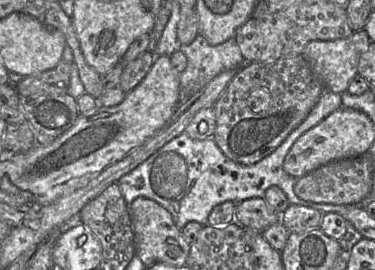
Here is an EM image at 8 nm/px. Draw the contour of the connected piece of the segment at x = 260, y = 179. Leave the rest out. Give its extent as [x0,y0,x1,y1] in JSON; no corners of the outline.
[118,90,346,230]

